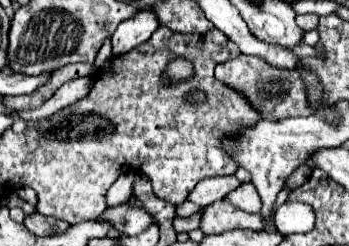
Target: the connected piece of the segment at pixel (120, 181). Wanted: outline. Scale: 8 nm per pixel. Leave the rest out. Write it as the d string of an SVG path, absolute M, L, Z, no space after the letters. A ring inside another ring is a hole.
M124 173L122 177L118 177L106 191L106 205L116 207L126 203L132 197L132 185L134 185L134 173Z

